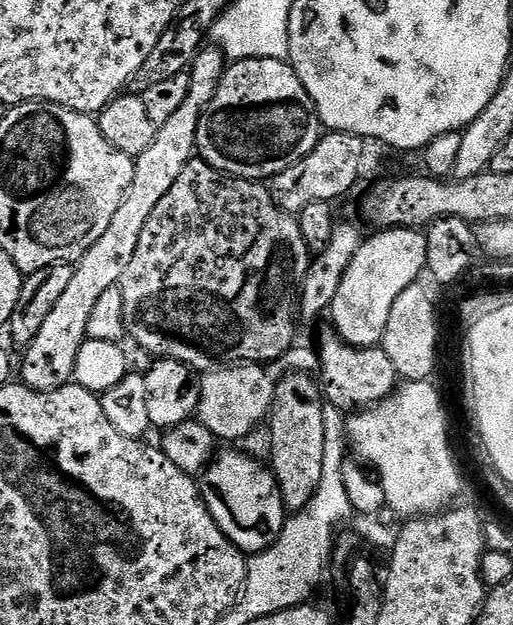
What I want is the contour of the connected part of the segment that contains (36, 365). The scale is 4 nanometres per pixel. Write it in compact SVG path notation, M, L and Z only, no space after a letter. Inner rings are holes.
M209 43L196 50L193 59L193 66L188 66L187 69L189 86L187 99L183 99L183 107L179 107L179 111L175 111L175 115L171 115L167 123L158 125L151 145L134 160L135 179L131 179L131 187L127 195L123 195L119 211L115 211L115 216L101 238L91 243L91 251L84 253L80 261L76 262L71 284L67 291L63 291L59 303L55 303L51 315L43 319L39 335L35 335L35 339L31 339L31 343L24 346L25 358L19 361L19 381L37 393L50 393L73 381L79 351L89 336L87 323L91 321L91 311L95 311L95 303L99 303L103 291L111 291L120 286L123 271L127 271L127 263L131 263L131 255L135 255L135 247L139 247L139 235L143 235L143 226L151 217L151 211L155 209L159 199L163 199L163 195L167 195L167 191L175 185L175 179L183 175L185 164L194 160L197 153L199 119L207 103L215 99L215 91L221 86L227 58L216 45Z

